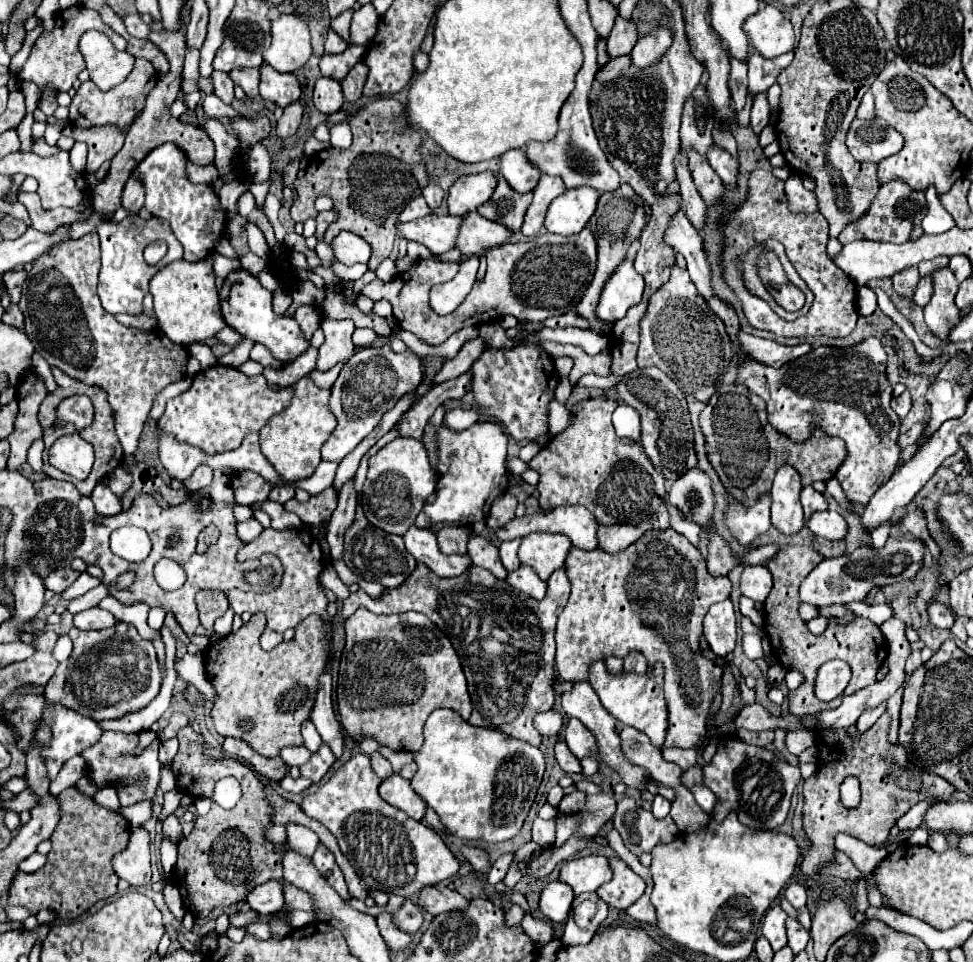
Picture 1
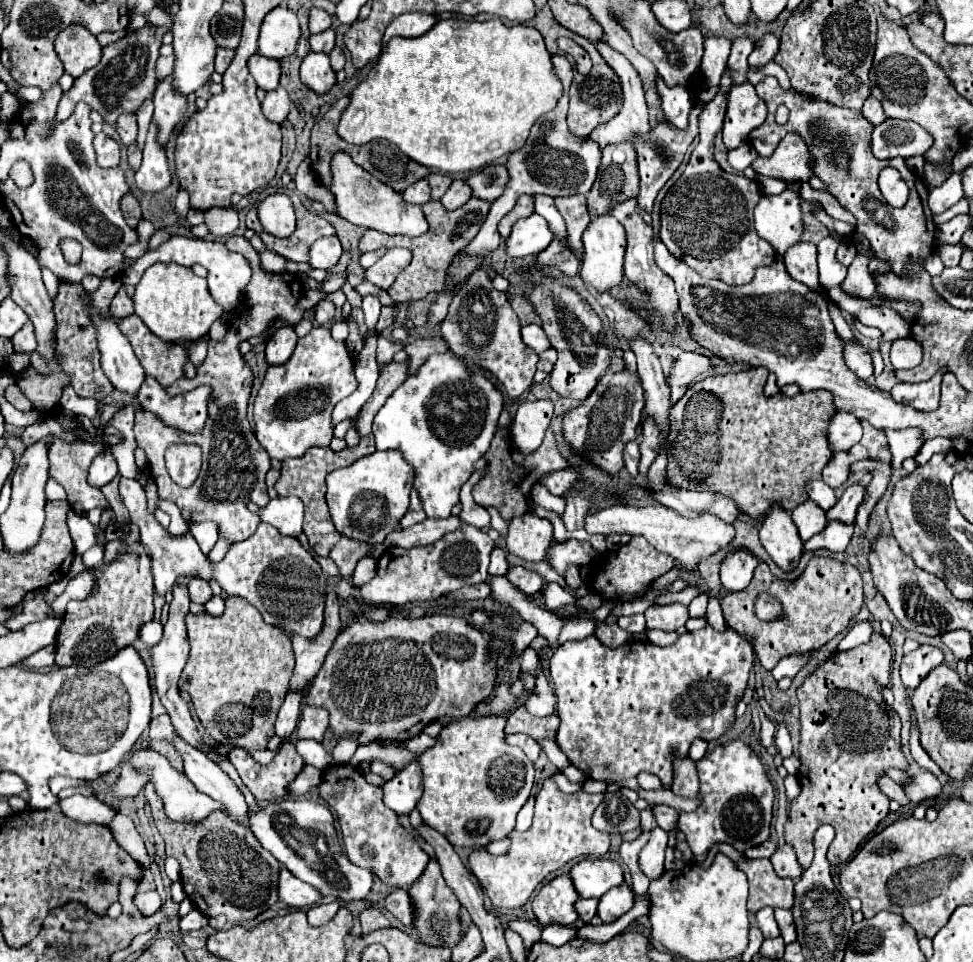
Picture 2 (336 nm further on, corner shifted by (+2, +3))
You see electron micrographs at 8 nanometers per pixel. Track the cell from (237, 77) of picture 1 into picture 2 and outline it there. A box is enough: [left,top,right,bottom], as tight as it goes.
[214,48,234,74]

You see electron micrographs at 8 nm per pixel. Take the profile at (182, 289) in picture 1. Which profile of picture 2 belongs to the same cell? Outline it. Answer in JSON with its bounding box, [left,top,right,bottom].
[134,264,224,342]

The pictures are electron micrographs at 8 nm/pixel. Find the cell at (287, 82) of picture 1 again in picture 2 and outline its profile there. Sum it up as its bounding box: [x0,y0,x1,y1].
[248,54,280,90]

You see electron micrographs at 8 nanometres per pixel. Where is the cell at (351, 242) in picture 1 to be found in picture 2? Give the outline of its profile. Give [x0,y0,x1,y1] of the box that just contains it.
[310,236,342,270]

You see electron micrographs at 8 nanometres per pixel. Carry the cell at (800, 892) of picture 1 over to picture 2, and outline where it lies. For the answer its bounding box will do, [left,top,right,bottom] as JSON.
[770,844,802,878]

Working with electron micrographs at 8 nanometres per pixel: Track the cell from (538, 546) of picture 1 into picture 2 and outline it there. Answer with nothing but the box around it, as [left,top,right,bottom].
[506,512,552,562]

